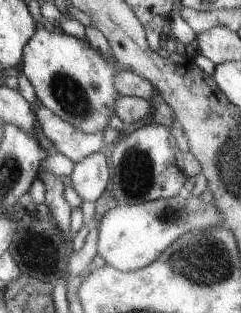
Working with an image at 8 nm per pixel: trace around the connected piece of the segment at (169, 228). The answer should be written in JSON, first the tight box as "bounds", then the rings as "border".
{"bounds":[97,192,225,272],"border":[[[187,192],[170,199],[152,200],[138,205],[119,204],[108,210],[99,222],[97,240],[98,256],[118,271],[131,272],[159,259],[162,252],[178,237],[194,229],[225,225],[225,218],[214,205],[206,205],[200,196],[192,197]]]}

